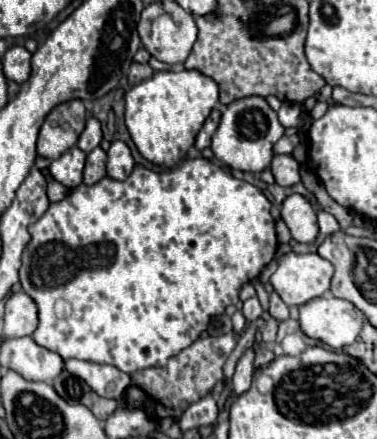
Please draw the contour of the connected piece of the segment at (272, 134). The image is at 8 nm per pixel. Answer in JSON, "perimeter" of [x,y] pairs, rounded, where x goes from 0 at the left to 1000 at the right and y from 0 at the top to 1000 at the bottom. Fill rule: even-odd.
{"perimeter":[[[647,221],[647,226],[626,226],[621,235],[599,239],[599,248],[589,253],[584,285],[562,312],[562,344],[578,367],[610,376],[615,385],[690,394],[716,376],[727,358],[721,330],[748,308],[753,308],[753,289],[743,285],[732,253],[706,235],[706,226]]]}

